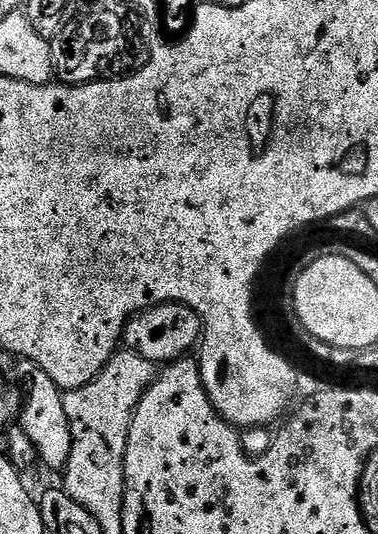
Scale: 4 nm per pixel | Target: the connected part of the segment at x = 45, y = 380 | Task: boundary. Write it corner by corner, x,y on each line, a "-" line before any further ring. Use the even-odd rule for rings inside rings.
18,360
17,381
21,384
23,408
19,413
19,425
25,434
35,443
35,451
40,464
49,469
64,470
65,464
71,459
71,427
67,423
67,411
63,411
63,391
53,382
51,375
43,371
43,367
34,361

